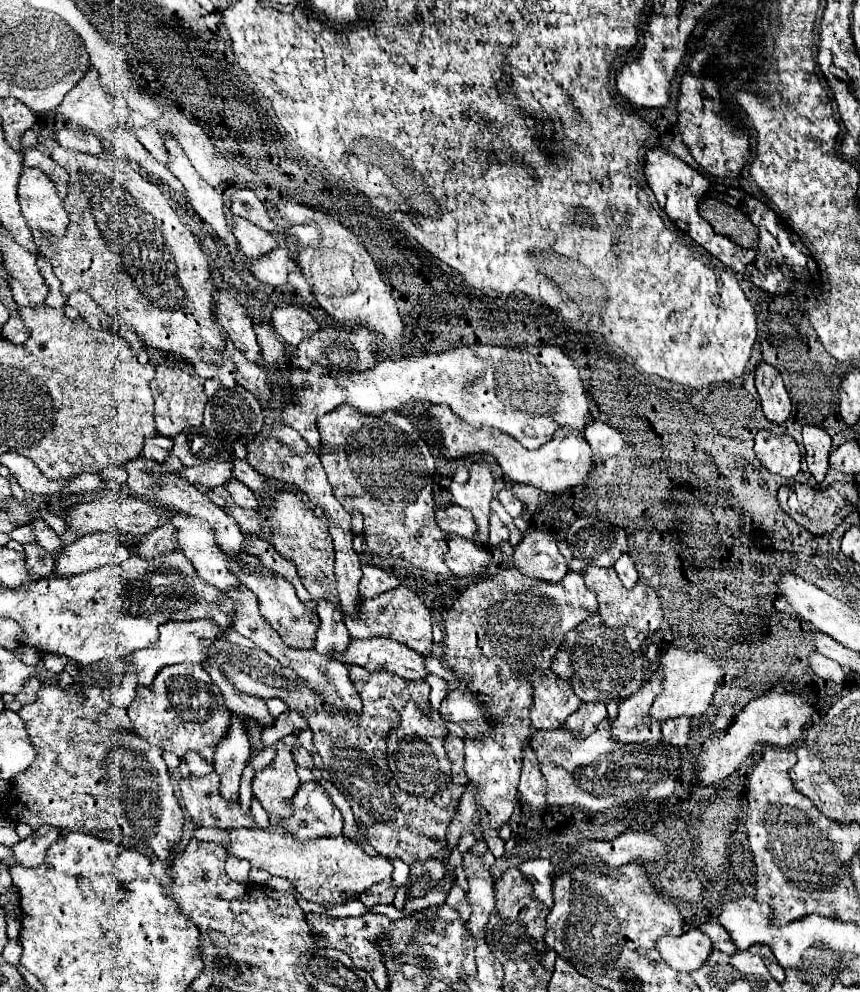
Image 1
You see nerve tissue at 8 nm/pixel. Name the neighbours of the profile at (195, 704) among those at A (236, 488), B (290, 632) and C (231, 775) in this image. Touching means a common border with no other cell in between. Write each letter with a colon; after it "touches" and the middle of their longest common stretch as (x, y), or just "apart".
A: apart
B: apart
C: touches (222, 738)

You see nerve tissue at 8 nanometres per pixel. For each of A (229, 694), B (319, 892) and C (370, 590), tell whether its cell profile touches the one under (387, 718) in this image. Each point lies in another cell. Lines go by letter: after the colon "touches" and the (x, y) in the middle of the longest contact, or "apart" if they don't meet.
A: touches (230, 682)
B: touches (385, 855)
C: apart

